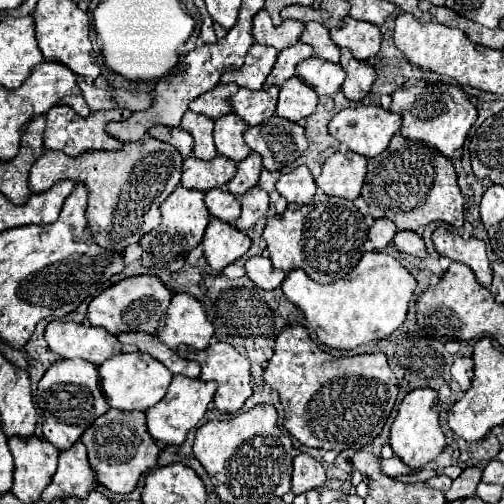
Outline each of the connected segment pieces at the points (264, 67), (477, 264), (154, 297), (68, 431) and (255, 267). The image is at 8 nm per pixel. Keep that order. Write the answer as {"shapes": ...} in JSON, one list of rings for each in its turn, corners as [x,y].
{"shapes":[[[[253,44],[245,56],[245,64],[239,70],[225,72],[221,76],[223,84],[237,84],[249,90],[261,90],[265,78],[269,76],[273,64],[277,60],[277,50],[261,44]]],[[[437,228],[433,232],[433,244],[435,244],[435,250],[453,260],[453,262],[461,262],[461,264],[467,264],[477,282],[481,286],[489,286],[491,284],[491,266],[489,266],[489,260],[487,260],[487,254],[485,254],[485,242],[479,240],[479,238],[461,238],[461,236],[455,236],[455,234],[449,234],[445,228]]],[[[131,276],[109,286],[97,298],[93,298],[87,310],[87,320],[93,326],[101,326],[111,334],[121,334],[121,332],[155,334],[161,316],[169,308],[169,302],[171,302],[171,292],[163,286],[163,282],[159,282],[157,276]]],[[[81,358],[55,362],[37,386],[35,408],[43,426],[45,440],[49,440],[59,450],[71,448],[81,438],[81,434],[95,422],[95,418],[109,410],[109,404],[105,402],[105,396],[99,388],[97,366]]],[[[267,256],[249,258],[245,262],[245,270],[249,280],[261,290],[275,290],[285,280],[285,274],[281,270],[275,270]]]]}

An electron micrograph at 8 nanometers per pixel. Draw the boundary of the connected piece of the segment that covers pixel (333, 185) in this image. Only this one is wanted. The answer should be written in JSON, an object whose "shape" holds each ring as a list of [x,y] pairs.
{"shape":[[[335,152],[323,164],[323,172],[317,178],[317,186],[331,196],[355,200],[361,192],[367,172],[367,158],[355,152]]]}

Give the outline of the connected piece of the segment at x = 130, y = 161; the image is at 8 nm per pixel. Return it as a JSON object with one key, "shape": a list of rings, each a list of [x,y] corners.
{"shape":[[[145,138],[143,142],[129,142],[119,152],[85,152],[79,158],[69,158],[63,152],[43,152],[29,172],[31,194],[47,192],[61,180],[73,180],[87,186],[87,222],[93,240],[111,252],[123,252],[125,246],[139,242],[139,238],[159,226],[159,204],[179,184],[181,154],[159,140]]]}

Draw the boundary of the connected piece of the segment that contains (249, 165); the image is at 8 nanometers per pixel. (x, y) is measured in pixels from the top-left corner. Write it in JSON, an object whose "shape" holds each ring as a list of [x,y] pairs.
{"shape":[[[251,152],[243,162],[239,162],[237,166],[237,174],[231,180],[231,184],[227,184],[229,192],[239,198],[243,196],[247,190],[251,190],[253,186],[257,186],[259,182],[259,172],[261,172],[261,156],[257,152]]]}

